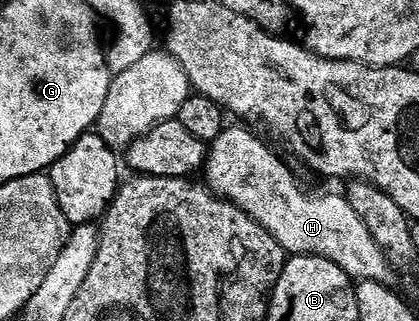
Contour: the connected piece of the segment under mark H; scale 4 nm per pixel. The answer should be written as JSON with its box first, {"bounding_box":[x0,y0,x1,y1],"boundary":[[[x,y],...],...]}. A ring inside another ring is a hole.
{"bounding_box":[202,127,392,282],"boundary":[[[226,127],[218,139],[210,143],[202,170],[203,180],[209,189],[225,201],[234,203],[250,219],[254,219],[284,248],[285,254],[321,257],[338,263],[353,282],[391,282],[392,264],[374,243],[366,223],[358,219],[347,196],[336,193],[307,193],[296,182],[292,169],[274,153],[264,141],[259,141],[250,130],[239,133]]]}

